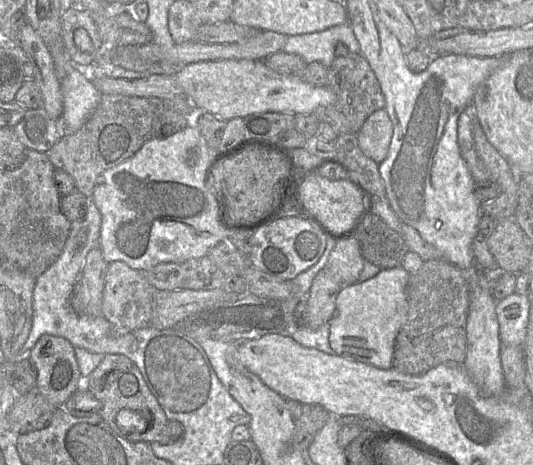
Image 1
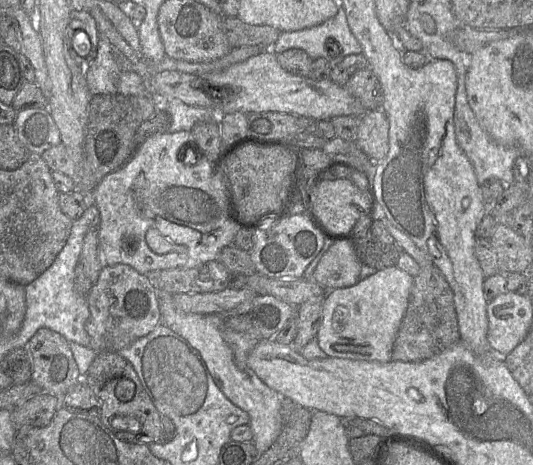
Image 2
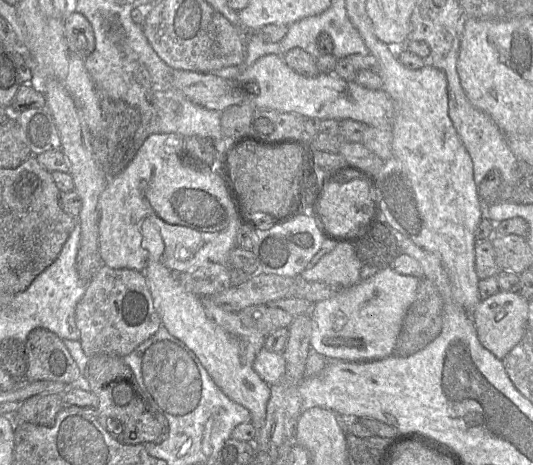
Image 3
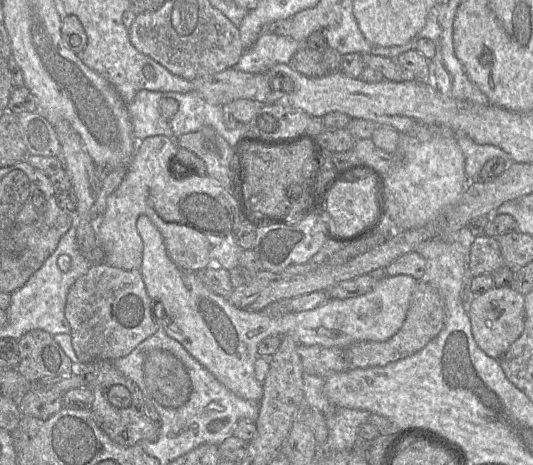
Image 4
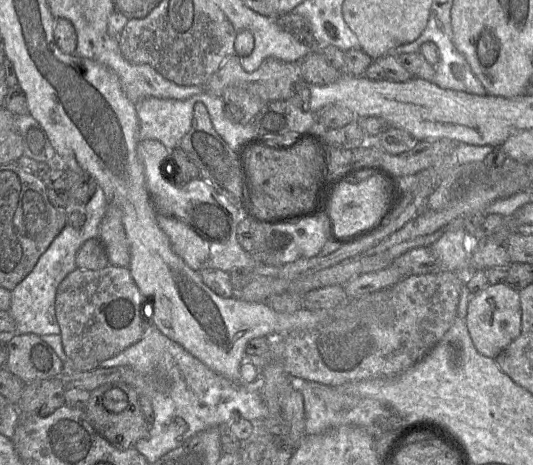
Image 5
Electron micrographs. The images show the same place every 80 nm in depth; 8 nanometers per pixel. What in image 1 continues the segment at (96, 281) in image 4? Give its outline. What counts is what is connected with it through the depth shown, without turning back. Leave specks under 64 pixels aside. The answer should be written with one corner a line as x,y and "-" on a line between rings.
124,262
108,264
103,291
102,316
110,323
112,336
121,336
132,330
150,326
153,311
154,288
146,278

